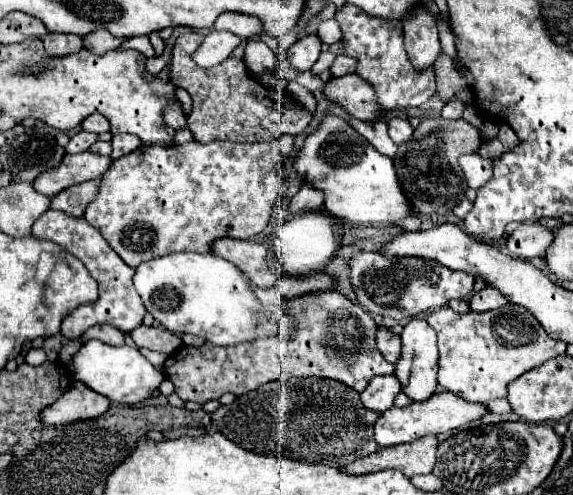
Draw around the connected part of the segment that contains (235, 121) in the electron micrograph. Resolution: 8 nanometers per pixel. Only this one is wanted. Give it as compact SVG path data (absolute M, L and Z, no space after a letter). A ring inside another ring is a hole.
M201 33L179 35L173 47L171 81L175 87L187 89L193 99L193 111L189 115L189 129L201 143L209 141L237 141L237 143L263 143L277 139L283 133L305 133L311 123L311 113L299 105L287 91L275 91L253 79L241 59L229 57L217 67L201 69L193 63L191 53L201 43Z

